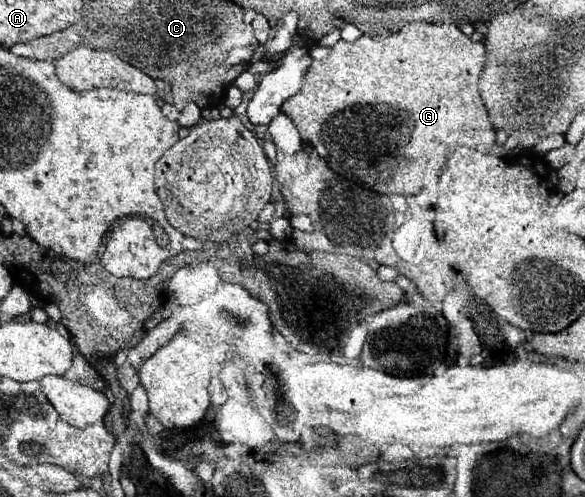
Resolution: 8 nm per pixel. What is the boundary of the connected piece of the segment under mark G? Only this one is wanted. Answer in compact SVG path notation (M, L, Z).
M408 23L406 27L402 27L398 33L392 35L384 35L384 37L372 37L372 35L362 35L358 41L354 43L346 43L346 41L338 41L330 53L326 55L326 59L322 61L314 61L312 69L308 69L308 77L304 81L302 91L296 97L290 97L284 103L284 113L288 113L288 117L294 121L296 129L300 131L300 137L308 143L312 143L312 147L318 151L318 155L328 163L328 167L336 173L346 177L348 181L362 185L366 189L384 193L384 195L415 195L420 191L422 181L434 181L437 179L444 168L444 160L450 149L454 149L456 145L466 145L472 149L478 149L482 153L490 153L494 143L496 143L496 129L492 127L490 119L488 119L488 111L486 105L478 93L478 77L482 73L482 67L486 63L486 47L482 41L472 41L470 37L466 37L454 23Z

